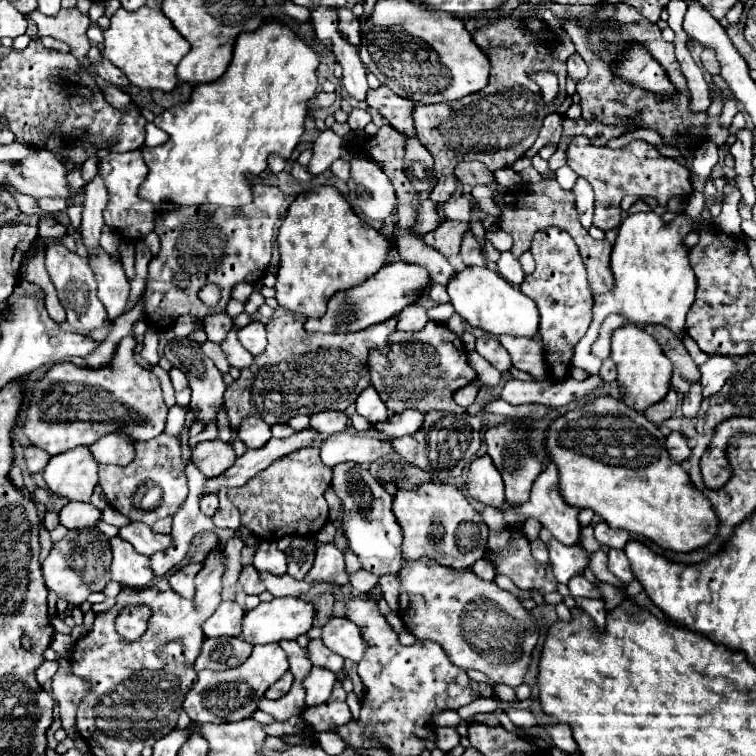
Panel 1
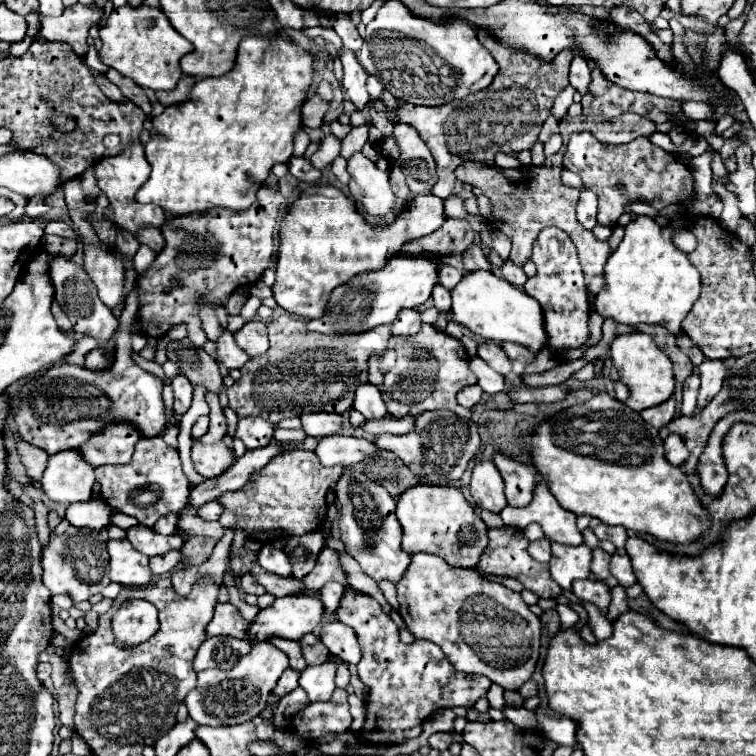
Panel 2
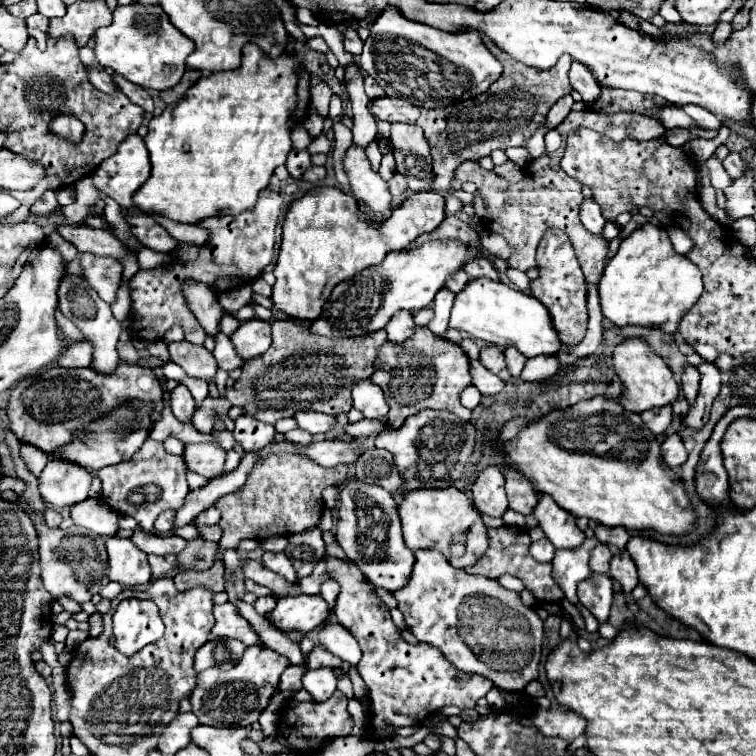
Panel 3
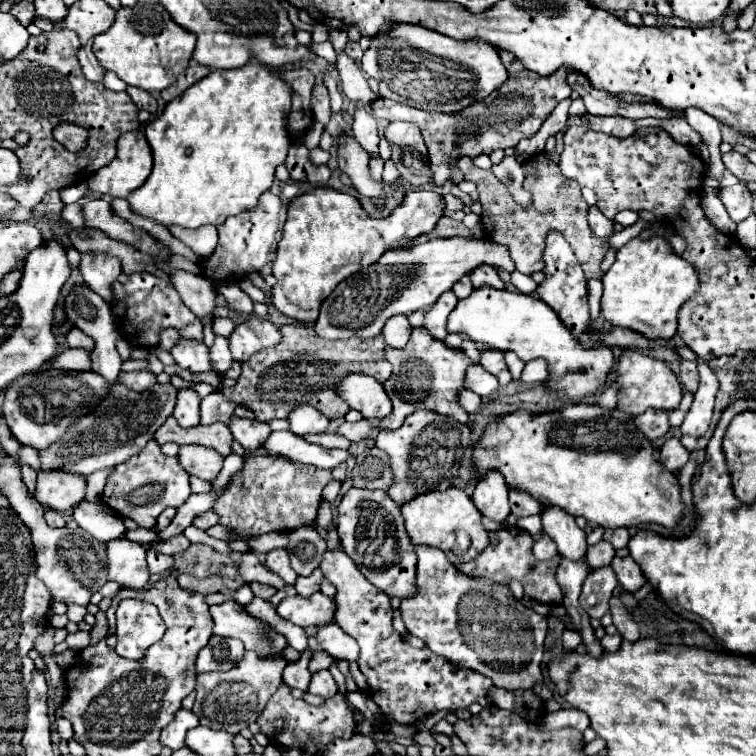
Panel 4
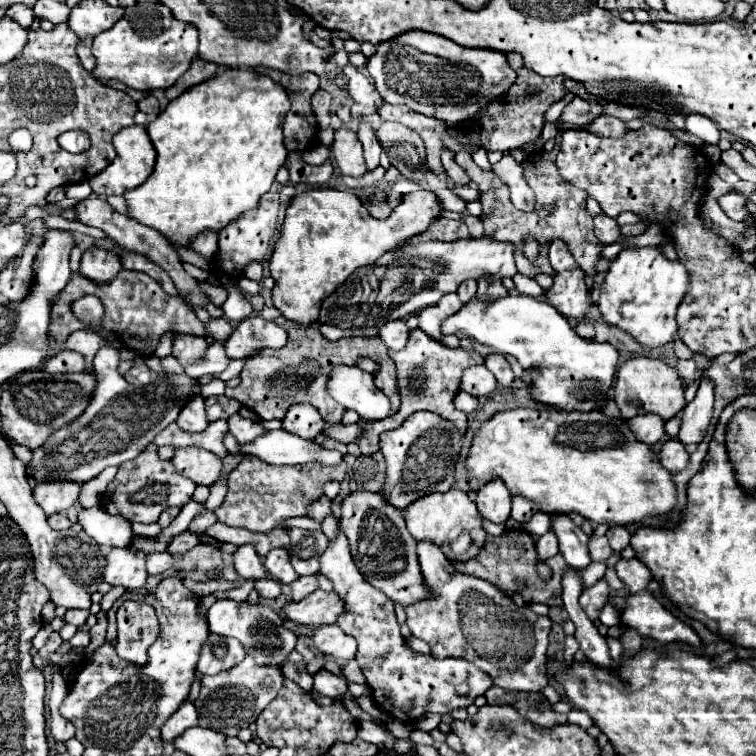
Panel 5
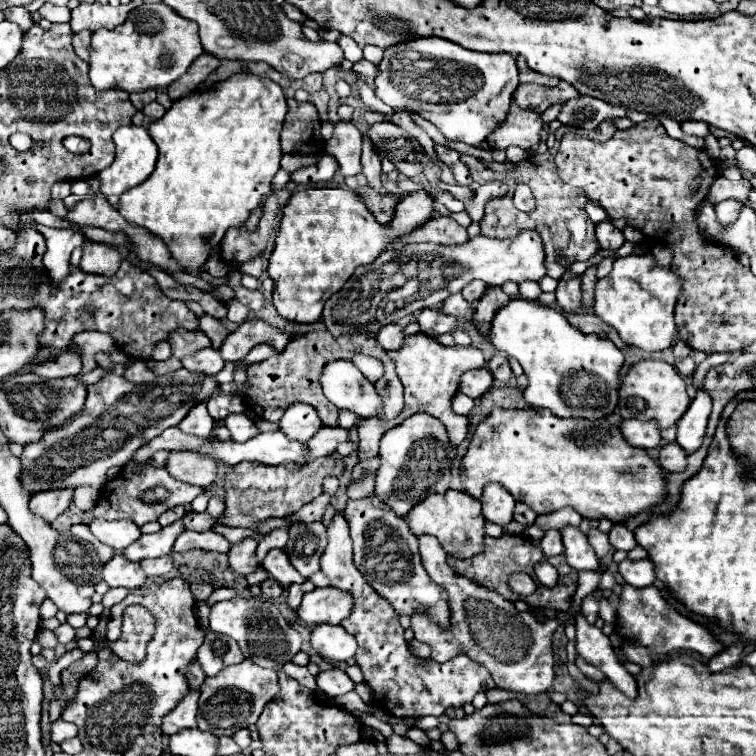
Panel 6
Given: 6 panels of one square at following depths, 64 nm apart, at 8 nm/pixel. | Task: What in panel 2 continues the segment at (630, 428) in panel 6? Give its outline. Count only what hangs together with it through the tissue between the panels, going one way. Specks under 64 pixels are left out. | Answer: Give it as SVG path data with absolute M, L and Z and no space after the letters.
M674 398L666 400L664 404L658 404L654 408L646 408L644 412L640 412L642 420L646 424L652 424L656 430L660 430L666 424L670 424L672 418L674 418L674 414L676 414L676 402L674 402Z

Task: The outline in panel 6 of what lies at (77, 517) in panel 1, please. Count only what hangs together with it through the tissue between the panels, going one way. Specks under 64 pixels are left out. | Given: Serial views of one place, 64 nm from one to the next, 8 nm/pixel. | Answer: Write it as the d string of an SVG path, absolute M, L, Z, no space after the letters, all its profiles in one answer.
M94 520L90 524L90 530L100 542L112 546L118 552L122 552L128 544L136 542L142 536L140 526L134 524L132 520L114 520L114 522Z

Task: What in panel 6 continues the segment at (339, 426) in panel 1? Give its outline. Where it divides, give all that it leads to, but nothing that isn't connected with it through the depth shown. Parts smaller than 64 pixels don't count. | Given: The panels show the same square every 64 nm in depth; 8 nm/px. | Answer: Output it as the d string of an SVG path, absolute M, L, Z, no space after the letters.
M290 404L278 426L288 438L308 442L322 428L322 422L310 404Z

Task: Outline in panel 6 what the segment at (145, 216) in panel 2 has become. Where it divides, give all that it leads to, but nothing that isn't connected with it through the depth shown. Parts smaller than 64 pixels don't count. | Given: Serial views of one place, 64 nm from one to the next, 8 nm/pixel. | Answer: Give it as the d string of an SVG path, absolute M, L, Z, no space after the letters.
M134 124L120 126L114 132L114 142L116 142L116 158L108 168L104 168L98 174L98 178L100 178L100 192L116 194L116 192L126 192L126 190L138 186L154 172L154 166L158 160L158 148L156 148L154 140L150 138L148 130L144 126L134 126Z

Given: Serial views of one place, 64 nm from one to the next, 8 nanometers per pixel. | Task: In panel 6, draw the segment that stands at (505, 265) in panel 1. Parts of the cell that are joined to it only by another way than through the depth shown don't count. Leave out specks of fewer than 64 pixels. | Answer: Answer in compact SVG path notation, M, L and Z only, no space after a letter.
M522 282L520 284L520 296L526 300L536 300L542 294L540 286L536 282Z

